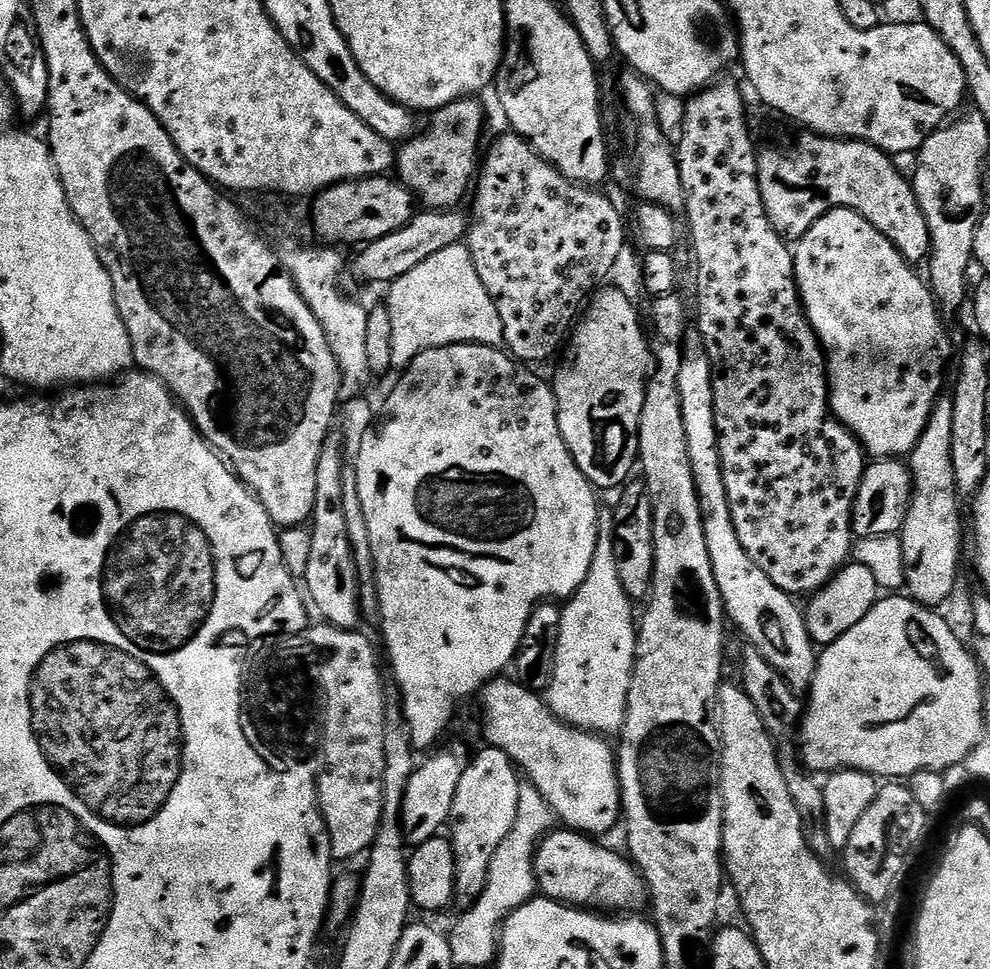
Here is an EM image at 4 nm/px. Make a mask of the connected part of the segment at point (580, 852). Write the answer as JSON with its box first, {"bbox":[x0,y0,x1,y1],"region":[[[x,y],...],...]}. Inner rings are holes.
{"bbox":[534,830,645,914],"region":[[[575,830],[556,831],[549,831],[536,845],[534,870],[541,897],[557,900],[559,904],[570,904],[588,910],[611,910],[616,914],[636,914],[641,911],[639,908],[643,904],[645,907],[644,878],[631,859],[603,848],[600,842],[585,833]]]}

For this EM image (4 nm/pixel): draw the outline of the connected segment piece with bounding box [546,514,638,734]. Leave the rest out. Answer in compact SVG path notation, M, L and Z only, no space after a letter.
M611 515L600 518L600 537L594 550L594 562L590 562L590 574L573 596L568 597L562 608L562 626L558 634L558 650L552 681L546 693L546 703L552 713L585 732L597 734L619 733L624 727L624 715L628 705L628 691L632 671L636 665L636 634L638 620L632 617L634 602L626 594L622 582L618 582L618 561L614 559L614 522Z

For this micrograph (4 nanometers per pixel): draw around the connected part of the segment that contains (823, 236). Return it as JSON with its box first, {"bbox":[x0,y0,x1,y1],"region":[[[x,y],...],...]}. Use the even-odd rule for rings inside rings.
{"bbox":[794,208,948,458],"region":[[[831,208],[825,216],[818,218],[802,239],[795,241],[794,259],[796,261],[796,285],[800,291],[800,300],[804,303],[804,313],[808,315],[810,326],[820,340],[820,346],[826,357],[828,370],[828,402],[830,412],[839,423],[848,431],[853,432],[860,439],[865,453],[872,458],[904,458],[914,450],[918,438],[922,438],[922,430],[926,430],[932,407],[936,405],[941,395],[940,387],[944,384],[944,363],[948,360],[948,332],[940,321],[941,309],[936,303],[931,287],[926,283],[925,277],[920,276],[915,267],[908,263],[907,258],[894,247],[887,238],[878,234],[866,218],[862,218],[849,208]]]}

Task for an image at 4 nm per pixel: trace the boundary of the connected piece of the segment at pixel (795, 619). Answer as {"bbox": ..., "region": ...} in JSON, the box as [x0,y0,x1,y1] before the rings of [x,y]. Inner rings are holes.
{"bbox":[678,334,818,694],"region":[[[692,334],[682,344],[682,364],[678,370],[678,398],[682,400],[682,423],[686,429],[686,450],[690,454],[690,470],[694,470],[694,486],[698,490],[698,506],[702,514],[702,530],[706,534],[706,551],[710,554],[710,566],[714,570],[714,582],[718,582],[718,590],[722,594],[724,611],[727,619],[748,639],[747,643],[756,648],[782,678],[786,678],[789,686],[804,694],[811,689],[812,676],[816,672],[818,648],[812,645],[813,633],[810,625],[795,599],[783,592],[765,572],[759,568],[754,558],[742,550],[742,542],[738,542],[738,533],[734,531],[734,518],[730,518],[730,498],[726,498],[726,482],[722,482],[722,462],[718,450],[718,426],[714,422],[714,390],[712,389],[712,360],[704,349],[704,341],[699,335]]]}

